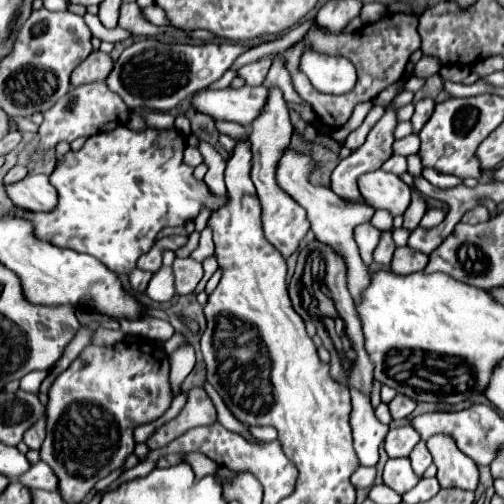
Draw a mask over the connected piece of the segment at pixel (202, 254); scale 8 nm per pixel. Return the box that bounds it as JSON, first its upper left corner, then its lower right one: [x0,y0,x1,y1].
[190,228,214,262]

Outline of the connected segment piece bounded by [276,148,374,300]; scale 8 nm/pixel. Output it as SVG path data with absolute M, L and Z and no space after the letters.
M286 148L284 156L280 158L278 168L276 168L276 182L280 184L280 188L284 192L288 192L288 196L292 196L306 210L308 220L312 224L312 232L316 234L316 240L330 244L344 258L346 268L348 268L348 290L350 290L354 300L360 300L362 288L366 288L370 284L370 272L368 272L368 266L360 260L360 254L358 254L358 248L356 248L356 242L354 242L354 226L370 222L370 218L374 214L374 208L358 206L358 204L346 204L330 188L312 186L310 180L308 180L310 178L308 173L315 170L316 167L317 162L312 156L302 154L294 148Z

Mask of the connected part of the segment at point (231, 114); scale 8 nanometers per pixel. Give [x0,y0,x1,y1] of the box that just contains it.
[190,86,268,126]

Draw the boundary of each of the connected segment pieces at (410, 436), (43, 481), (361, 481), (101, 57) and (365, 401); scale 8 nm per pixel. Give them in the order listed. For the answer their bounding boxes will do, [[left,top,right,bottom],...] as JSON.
[[386,426,420,458],[18,460,58,490],[350,468,376,486],[70,50,114,86],[350,390,388,466]]

